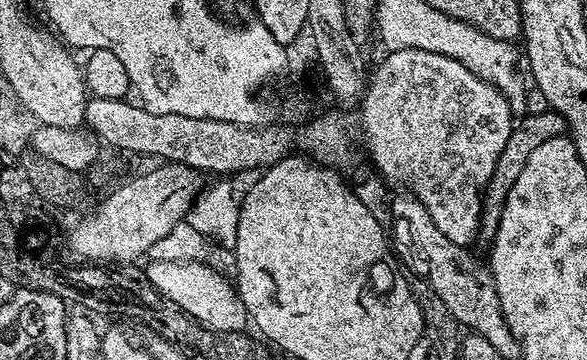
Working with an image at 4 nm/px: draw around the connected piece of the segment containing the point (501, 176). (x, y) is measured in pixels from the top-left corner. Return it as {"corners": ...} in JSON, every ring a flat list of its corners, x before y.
{"corners":[[543,107,540,113,528,111,512,124,509,131,509,140,505,143,505,148,501,150,501,156,497,158,497,167,493,167,493,175,489,183,483,188,483,206,479,216,479,235,478,240,490,243,495,240,497,227,501,223,503,208,507,202,507,196,513,183,517,183,517,175,521,175,521,167,525,167,529,155,533,155,536,147,541,147,541,143,547,142,554,137,561,137,567,133,567,124,560,113,555,112,550,107]]}

